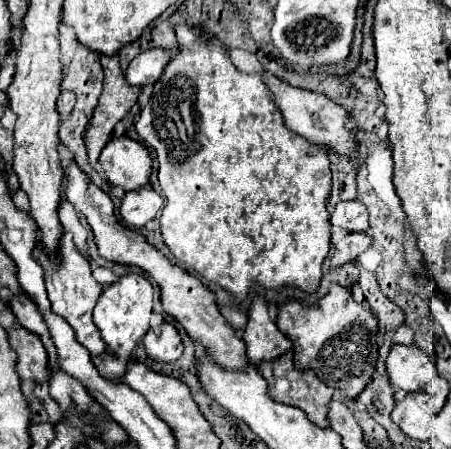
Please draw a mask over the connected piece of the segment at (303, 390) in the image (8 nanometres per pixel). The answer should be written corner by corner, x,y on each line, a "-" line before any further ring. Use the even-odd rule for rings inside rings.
284,354
280,358
274,358
274,360
268,360
268,362
262,362
260,366
260,372
262,376
268,380
268,392
270,396
284,404
292,404
292,406
298,406
306,412
306,416
318,424
318,426
328,426
328,420
326,420
326,404
328,400
332,398
332,388
326,386
312,370
298,370
294,368
292,364
292,356

